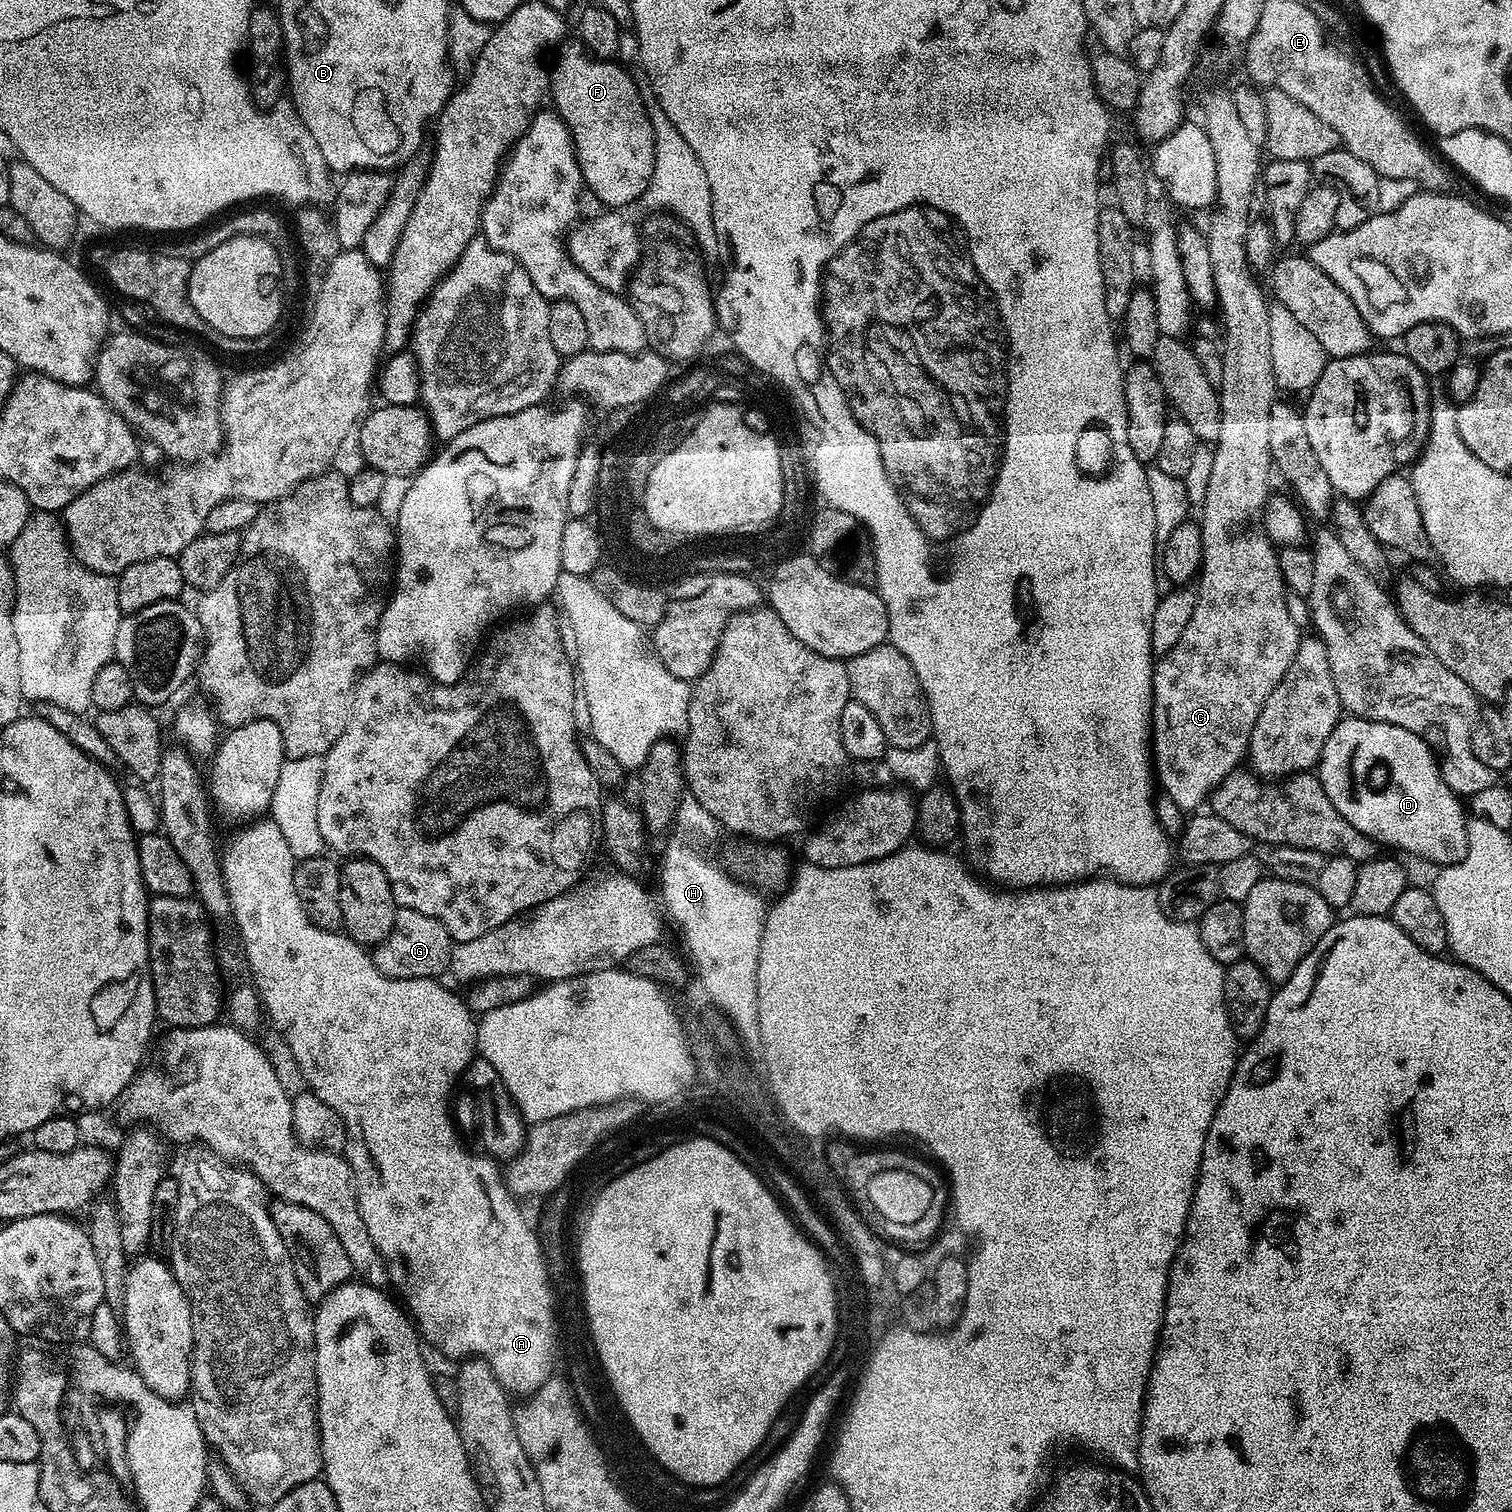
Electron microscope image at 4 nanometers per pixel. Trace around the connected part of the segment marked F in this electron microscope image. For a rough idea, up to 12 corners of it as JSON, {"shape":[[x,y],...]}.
{"shape":[[579,42],[550,100],[584,188],[624,210],[654,174],[641,85]]}

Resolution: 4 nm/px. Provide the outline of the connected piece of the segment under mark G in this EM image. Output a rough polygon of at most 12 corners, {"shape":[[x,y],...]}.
{"shape":[[397,907],[371,949],[390,978],[449,971],[452,935],[438,918]]}

